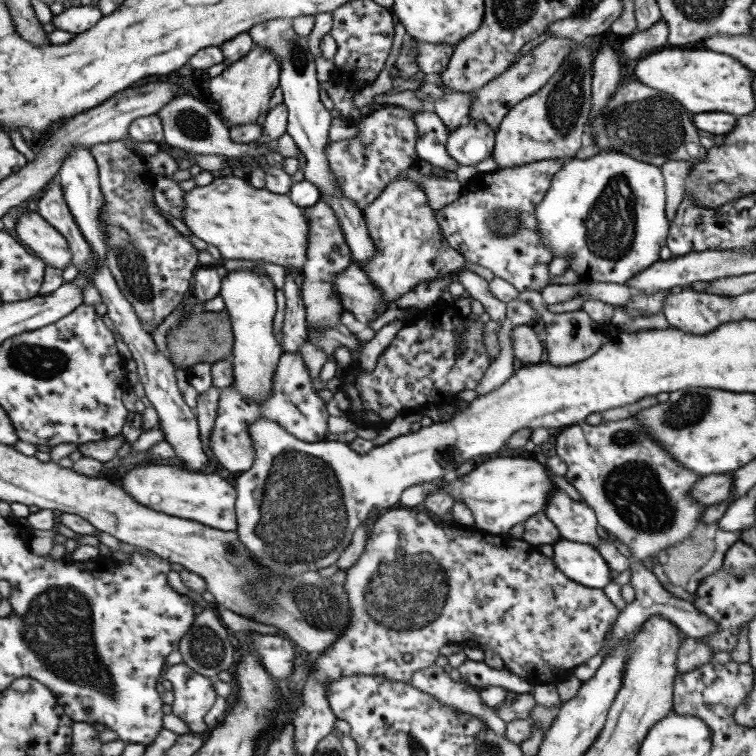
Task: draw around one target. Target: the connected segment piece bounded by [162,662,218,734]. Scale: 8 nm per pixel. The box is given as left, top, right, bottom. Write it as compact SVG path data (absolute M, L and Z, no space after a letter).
M183 662L172 665L165 674L162 674L162 677L172 682L172 691L175 697L174 702L171 704L173 714L178 716L180 720L183 720L192 730L192 733L202 733L207 728L206 724L204 724L204 717L212 708L216 698L218 698L218 693L214 689L214 679L216 678L198 674L198 672L192 670Z

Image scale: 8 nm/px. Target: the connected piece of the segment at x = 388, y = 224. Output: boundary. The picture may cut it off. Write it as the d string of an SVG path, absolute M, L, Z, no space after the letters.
M411 176L388 183L382 194L368 208L364 208L363 216L370 237L376 243L377 255L366 266L363 263L354 264L384 293L388 304L398 301L414 285L452 277L466 268L464 256L445 241L434 212L428 205L428 195L422 185Z

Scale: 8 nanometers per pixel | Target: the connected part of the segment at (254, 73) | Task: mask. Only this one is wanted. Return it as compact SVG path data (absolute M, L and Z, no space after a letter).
M255 46L236 63L227 65L223 72L208 82L212 98L217 103L215 109L228 127L258 123L258 118L267 116L271 110L270 99L273 90L279 86L280 63L273 53Z

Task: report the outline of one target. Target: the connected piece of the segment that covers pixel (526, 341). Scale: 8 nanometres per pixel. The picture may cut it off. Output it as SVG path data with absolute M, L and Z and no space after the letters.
M532 325L515 326L510 334L514 358L518 365L534 364L544 361L545 349L543 342L533 330Z

